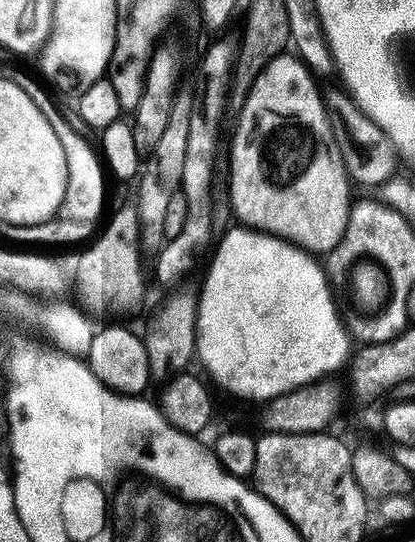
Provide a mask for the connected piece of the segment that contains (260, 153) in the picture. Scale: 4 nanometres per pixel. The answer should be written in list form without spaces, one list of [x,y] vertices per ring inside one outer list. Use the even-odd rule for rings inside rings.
[[[292,52],[280,53],[263,71],[259,71],[259,79],[251,83],[251,91],[243,103],[241,112],[236,114],[237,130],[233,133],[233,147],[229,151],[229,201],[233,204],[233,213],[238,217],[242,226],[250,229],[257,229],[261,233],[270,233],[273,237],[282,237],[285,241],[292,242],[293,245],[300,246],[301,249],[308,250],[314,255],[327,255],[343,239],[343,231],[347,231],[349,222],[349,207],[351,196],[350,174],[345,169],[345,160],[341,154],[341,149],[337,145],[337,135],[333,132],[333,122],[329,119],[329,110],[325,108],[325,98],[323,89],[320,89],[318,78],[312,69]]]

